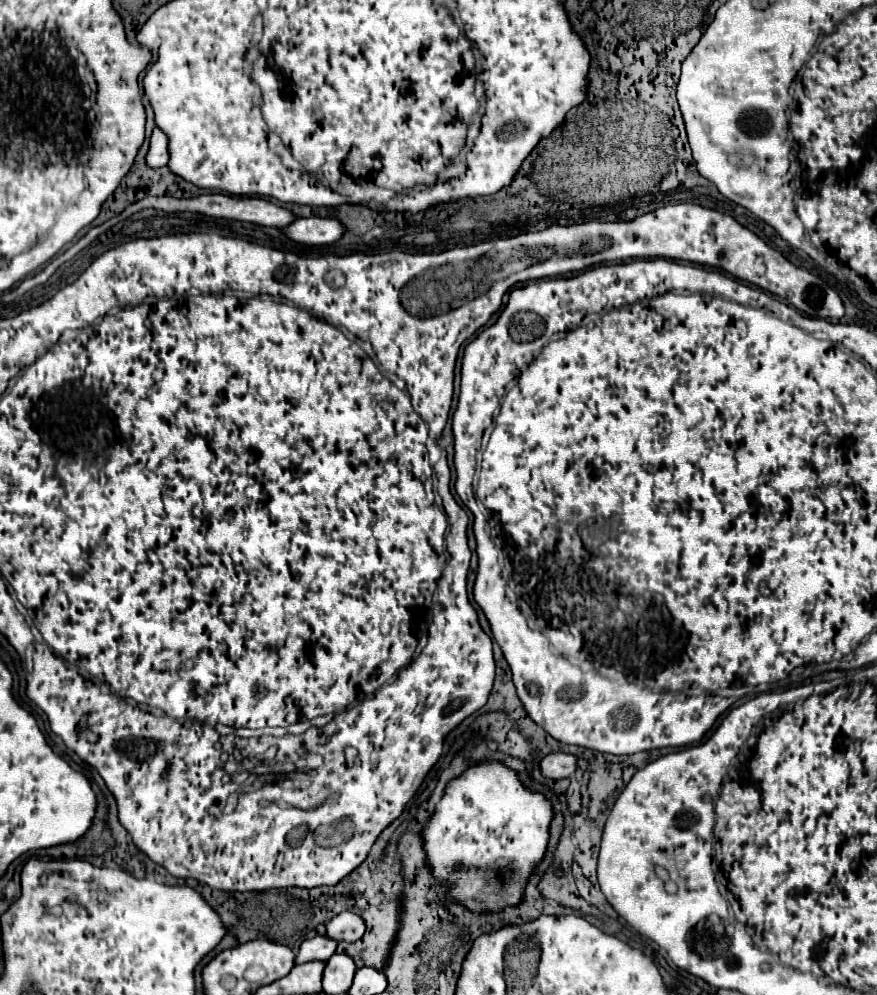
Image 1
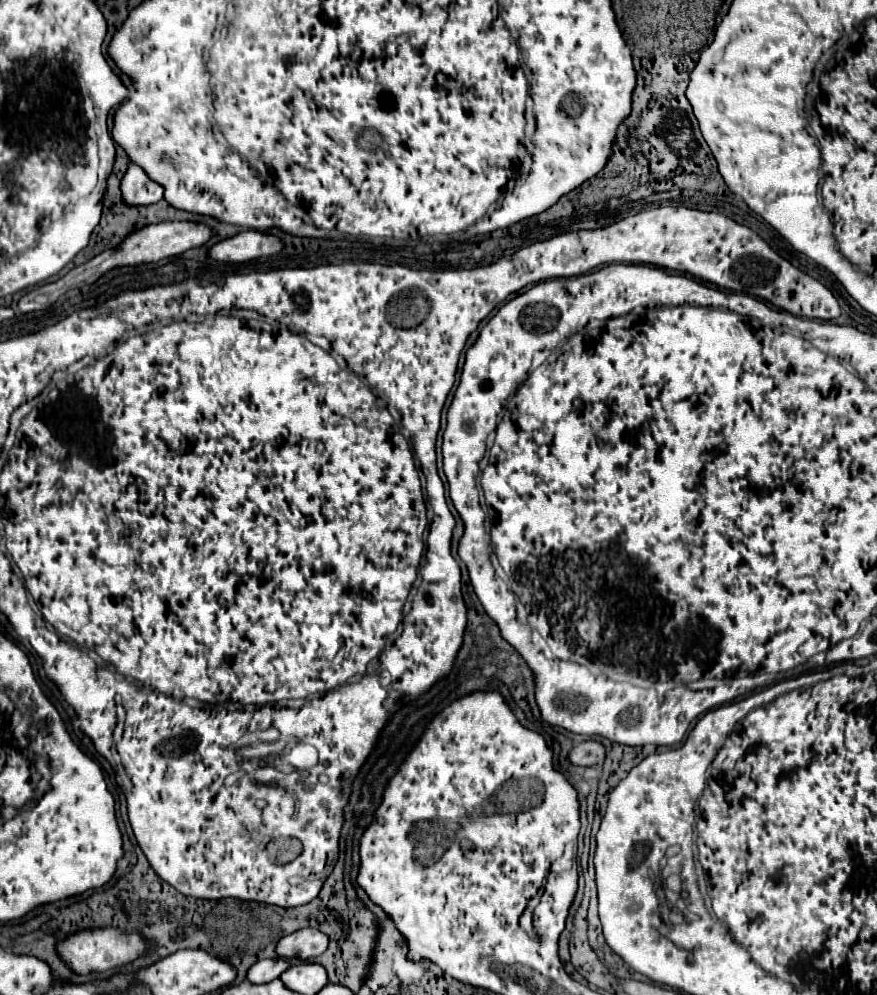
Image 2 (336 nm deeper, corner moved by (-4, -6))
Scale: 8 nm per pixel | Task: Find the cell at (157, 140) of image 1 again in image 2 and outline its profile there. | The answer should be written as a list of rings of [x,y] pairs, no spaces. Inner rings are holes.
[[[130,165],[122,179],[122,197],[128,205],[148,205],[162,199],[162,185],[152,181],[144,169],[138,165]]]

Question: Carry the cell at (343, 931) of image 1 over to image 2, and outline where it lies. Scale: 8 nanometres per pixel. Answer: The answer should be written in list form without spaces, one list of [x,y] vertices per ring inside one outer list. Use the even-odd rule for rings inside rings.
[[[300,929],[300,931],[294,931],[286,937],[282,937],[278,941],[278,955],[284,957],[284,959],[312,959],[312,957],[318,957],[322,955],[326,949],[328,949],[328,943],[330,943],[330,937],[326,933],[322,933],[320,929]]]

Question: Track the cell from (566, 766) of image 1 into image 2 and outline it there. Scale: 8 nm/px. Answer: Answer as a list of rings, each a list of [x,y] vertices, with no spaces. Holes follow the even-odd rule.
[[[584,741],[576,747],[572,747],[572,751],[568,753],[568,761],[572,765],[596,765],[604,761],[604,745],[598,741]]]

